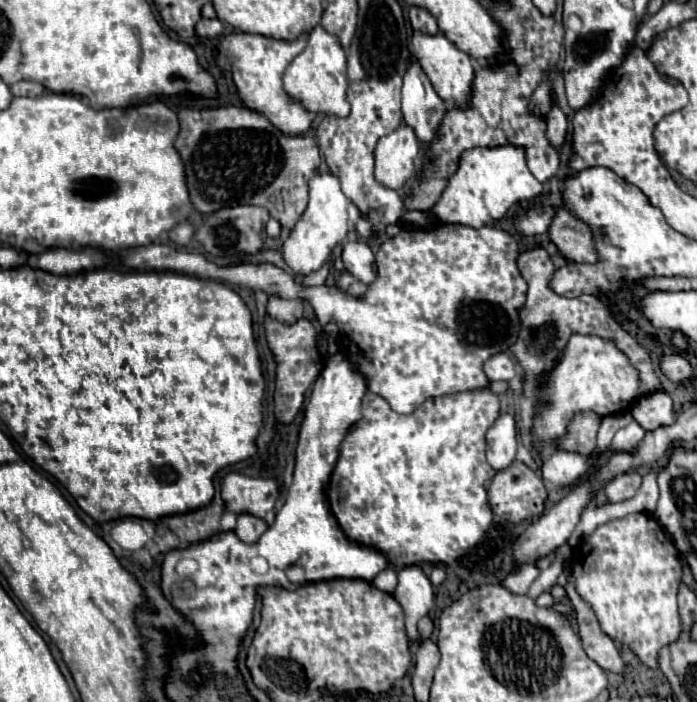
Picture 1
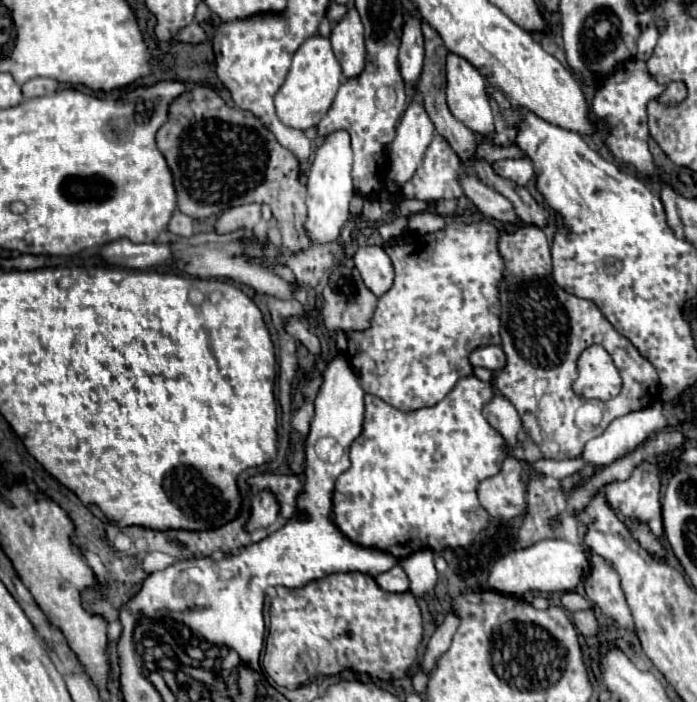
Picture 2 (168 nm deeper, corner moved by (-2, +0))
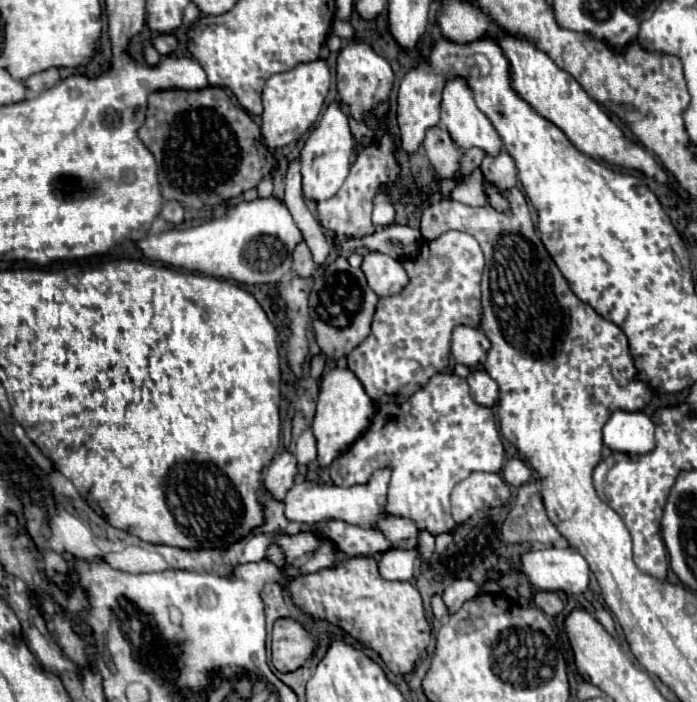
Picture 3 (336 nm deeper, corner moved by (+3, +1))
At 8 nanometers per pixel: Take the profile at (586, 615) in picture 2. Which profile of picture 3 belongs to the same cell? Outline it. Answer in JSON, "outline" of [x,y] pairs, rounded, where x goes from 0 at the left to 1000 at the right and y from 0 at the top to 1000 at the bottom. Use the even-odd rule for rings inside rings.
{"outline":[[[772,842],[769,848],[766,848],[766,856],[769,856],[769,862],[772,865],[778,865],[786,876],[798,876],[798,873],[803,873],[806,870],[806,856],[795,848],[795,845],[783,845],[783,842]]]}

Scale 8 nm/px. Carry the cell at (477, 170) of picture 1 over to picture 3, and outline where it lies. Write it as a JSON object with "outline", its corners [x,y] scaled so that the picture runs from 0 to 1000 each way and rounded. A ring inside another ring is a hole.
{"outline":[[[720,215],[714,224],[694,224],[692,246],[694,246],[697,258],[712,264],[714,269],[735,269],[743,258],[740,235],[726,215]]]}

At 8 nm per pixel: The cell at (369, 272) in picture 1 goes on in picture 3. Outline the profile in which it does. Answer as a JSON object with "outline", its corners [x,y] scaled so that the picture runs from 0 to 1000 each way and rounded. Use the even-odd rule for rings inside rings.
{"outline":[[[525,360],[519,386],[531,412],[542,423],[568,420],[585,406],[585,392],[577,380],[577,372],[568,372],[551,360]]]}

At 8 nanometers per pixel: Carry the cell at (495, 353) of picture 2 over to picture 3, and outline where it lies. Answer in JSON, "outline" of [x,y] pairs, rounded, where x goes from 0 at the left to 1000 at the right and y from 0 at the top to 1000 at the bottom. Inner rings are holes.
{"outline":[[[657,463],[648,472],[648,509],[654,517],[671,520],[671,523],[683,523],[694,514],[697,500],[703,497],[703,486],[697,483],[697,477],[680,466],[669,466],[669,463]]]}

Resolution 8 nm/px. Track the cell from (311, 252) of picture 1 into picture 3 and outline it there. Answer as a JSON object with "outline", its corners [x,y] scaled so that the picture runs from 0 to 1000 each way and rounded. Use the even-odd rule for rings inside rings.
{"outline":[[[476,144],[453,184],[445,189],[439,198],[433,215],[430,215],[430,238],[433,238],[433,266],[436,266],[436,281],[448,286],[465,286],[482,278],[482,272],[491,266],[499,241],[502,241],[502,224],[508,212],[508,195],[502,189],[499,167],[488,155],[488,144]]]}

